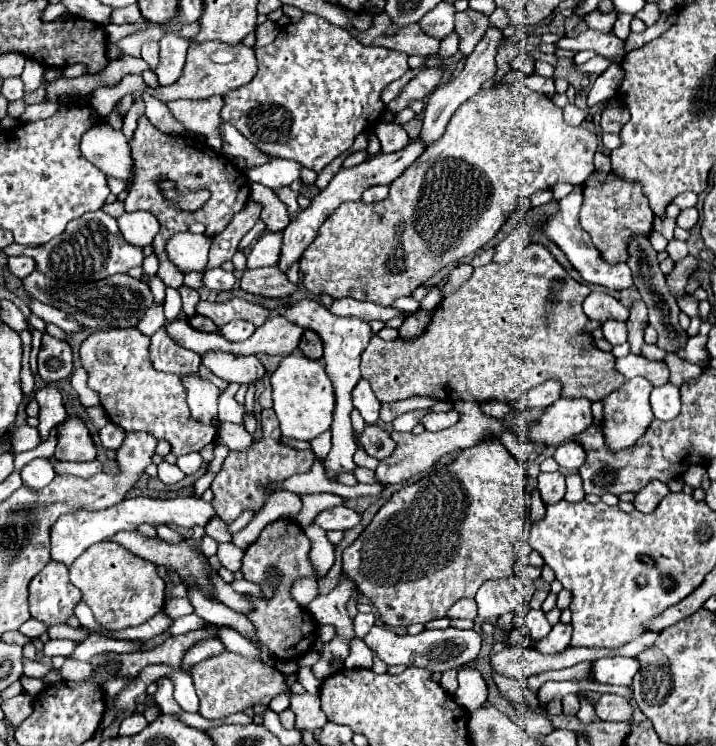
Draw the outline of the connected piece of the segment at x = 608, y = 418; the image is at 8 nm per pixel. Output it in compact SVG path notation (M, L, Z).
M633 378L633 380L627 380L621 388L613 390L609 396L605 396L605 400L601 400L603 402L603 440L611 452L629 448L649 428L649 424L653 420L653 412L649 406L651 390L653 390L653 386L647 380Z

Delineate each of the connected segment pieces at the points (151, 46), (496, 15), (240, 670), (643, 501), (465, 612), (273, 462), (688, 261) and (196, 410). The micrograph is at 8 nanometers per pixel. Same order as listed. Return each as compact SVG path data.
M157 40L145 42L143 48L141 48L141 56L151 66L151 70L155 70L157 68L157 62L159 62L159 42Z
M497 8L497 10L489 16L489 26L491 26L491 28L497 28L497 30L505 30L505 28L509 26L507 14L505 14L501 8Z
M231 650L195 664L189 674L197 688L199 714L207 720L223 720L258 704L268 706L277 694L289 690L287 680L279 670L273 670L259 658L247 658Z
M653 480L653 482L647 484L641 492L637 492L637 496L635 496L635 500L633 500L633 506L635 506L635 510L639 510L639 512L643 512L643 514L651 514L651 512L657 508L657 504L659 504L667 494L669 494L667 484L659 482L659 480Z
M459 600L449 608L447 618L475 618L477 616L477 604L475 600Z
M273 408L261 412L261 426L263 426L263 438L259 442L255 442L249 452L229 452L229 456L223 462L221 472L217 474L217 478L211 484L211 490L215 494L211 504L215 506L221 520L225 520L227 524L231 524L247 508L259 512L259 508L265 504L267 496L271 494L271 490L267 490L265 484L281 482L293 474L311 470L311 464L315 458L315 454L311 450L301 452L301 450L293 450L293 448L279 444L281 432L279 432L279 420L277 420Z
M691 254L675 264L673 272L667 276L667 284L673 294L685 294L685 284L687 284L689 274L693 272L693 268L697 268L697 258L693 258Z
M199 372L181 376L181 382L187 390L187 404L191 408L191 416L203 424L215 424L219 398L217 386L211 380L203 378Z

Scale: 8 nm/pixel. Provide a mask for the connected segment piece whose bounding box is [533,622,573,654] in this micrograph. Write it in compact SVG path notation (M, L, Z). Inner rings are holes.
M555 624L553 630L549 632L549 636L545 640L539 640L537 644L533 644L533 648L545 652L545 654L553 654L553 652L563 652L565 648L569 648L571 644L571 632L573 626L571 624Z

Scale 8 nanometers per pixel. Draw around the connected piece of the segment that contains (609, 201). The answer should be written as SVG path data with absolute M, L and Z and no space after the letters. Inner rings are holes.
M593 172L583 184L583 204L579 220L585 232L589 232L601 258L607 262L625 262L627 246L635 236L645 236L653 230L653 210L649 208L641 184L627 182L615 172Z

